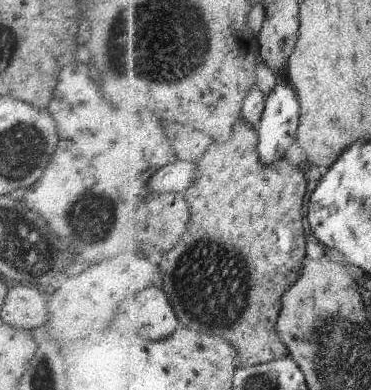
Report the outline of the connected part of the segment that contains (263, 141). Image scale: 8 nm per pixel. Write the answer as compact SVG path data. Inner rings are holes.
M279 76L278 83L267 100L266 109L257 131L260 134L260 158L266 165L272 165L285 159L291 146L298 142L302 104L295 86L286 76Z

